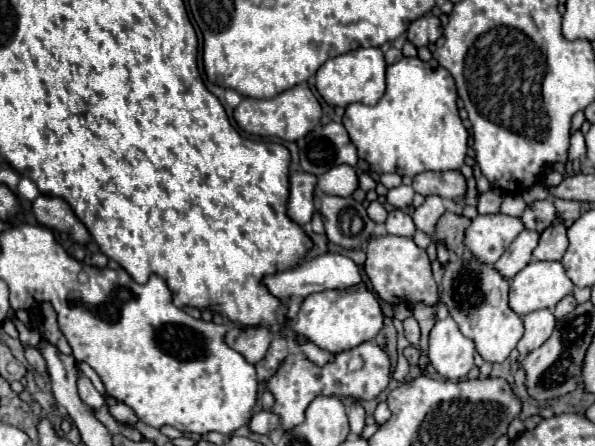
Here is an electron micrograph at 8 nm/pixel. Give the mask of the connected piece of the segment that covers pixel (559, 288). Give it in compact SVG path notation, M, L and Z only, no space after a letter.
M530 260L524 270L520 270L512 282L510 282L510 308L524 316L528 312L540 310L540 308L554 308L566 294L574 290L574 284L570 278L564 274L564 266L560 262L540 262L540 260Z

